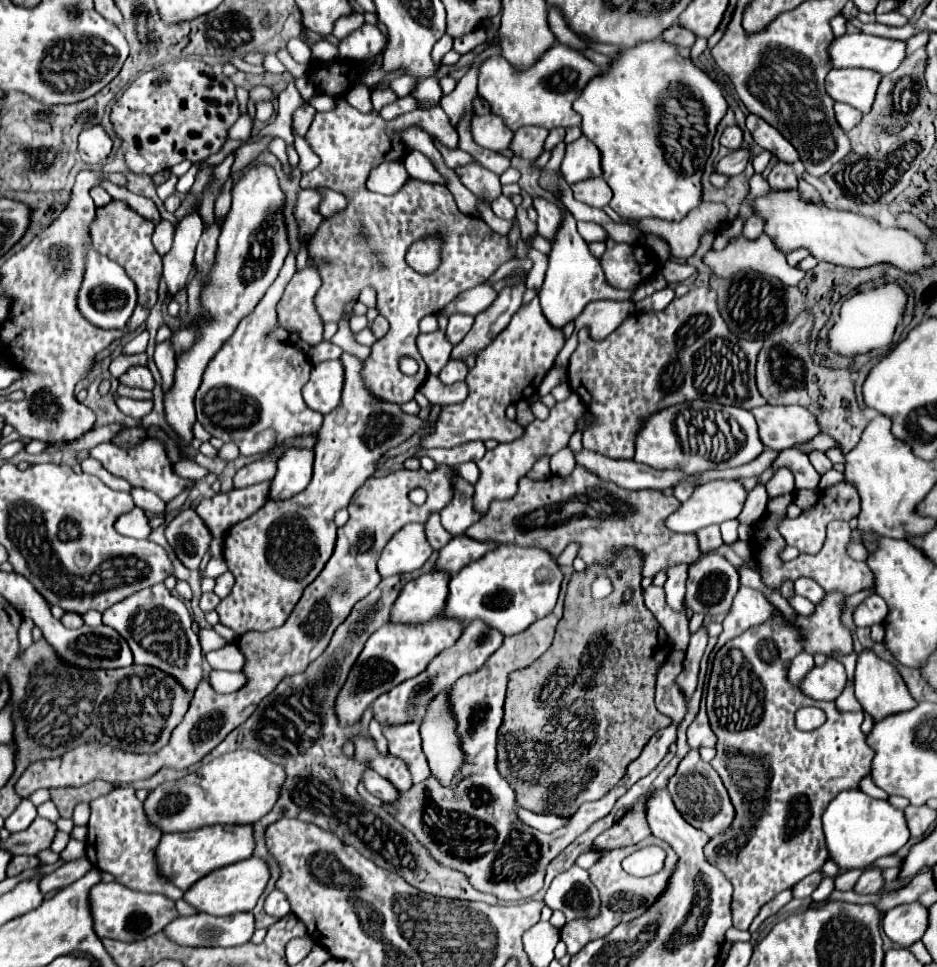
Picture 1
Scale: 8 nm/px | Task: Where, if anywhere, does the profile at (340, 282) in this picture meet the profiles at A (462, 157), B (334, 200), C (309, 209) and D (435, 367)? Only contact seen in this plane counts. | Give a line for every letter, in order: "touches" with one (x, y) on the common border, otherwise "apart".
A: touches (444, 144)
B: touches (339, 194)
C: touches (309, 188)
D: touches (420, 354)

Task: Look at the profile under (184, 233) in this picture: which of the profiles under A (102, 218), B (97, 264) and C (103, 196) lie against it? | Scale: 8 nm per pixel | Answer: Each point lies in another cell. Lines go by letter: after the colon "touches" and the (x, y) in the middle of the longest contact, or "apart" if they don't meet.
A: touches (161, 266)
B: apart
C: apart

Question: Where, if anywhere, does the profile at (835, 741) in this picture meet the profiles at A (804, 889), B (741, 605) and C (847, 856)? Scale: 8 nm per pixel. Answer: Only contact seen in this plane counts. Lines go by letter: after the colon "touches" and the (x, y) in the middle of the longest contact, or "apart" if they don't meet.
A: touches (806, 876)
B: touches (748, 630)
C: touches (823, 832)

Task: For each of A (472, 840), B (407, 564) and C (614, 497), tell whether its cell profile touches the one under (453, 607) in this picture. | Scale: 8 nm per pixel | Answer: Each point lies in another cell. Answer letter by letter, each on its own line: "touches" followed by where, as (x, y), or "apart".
A: touches (529, 625)
B: apart
C: touches (529, 546)

